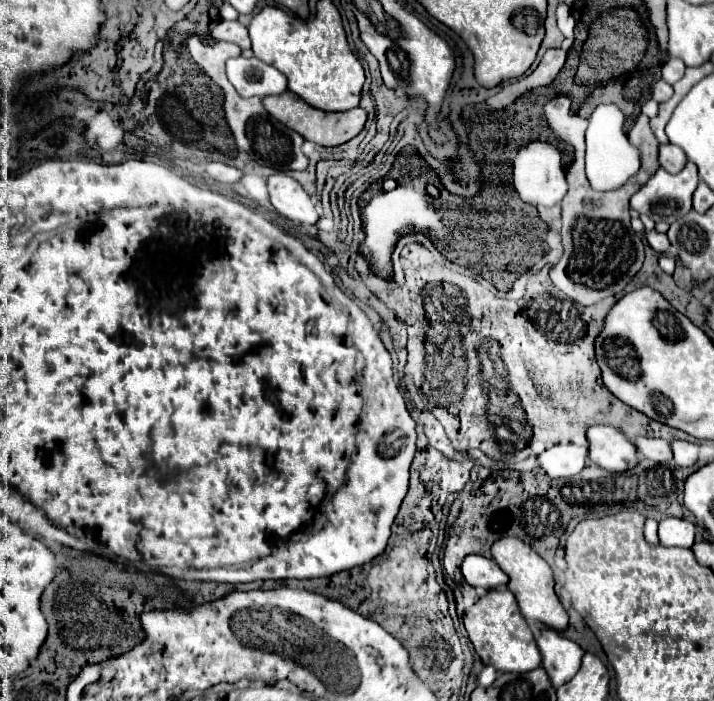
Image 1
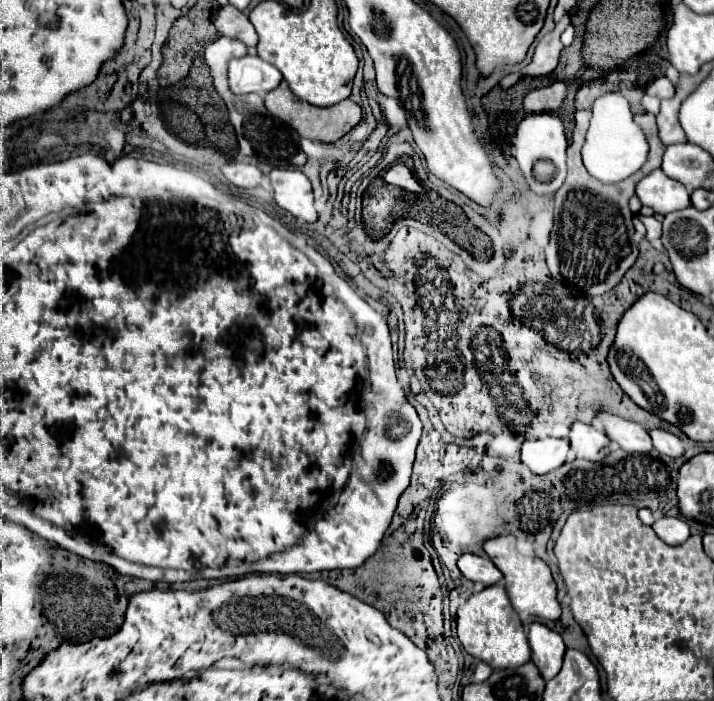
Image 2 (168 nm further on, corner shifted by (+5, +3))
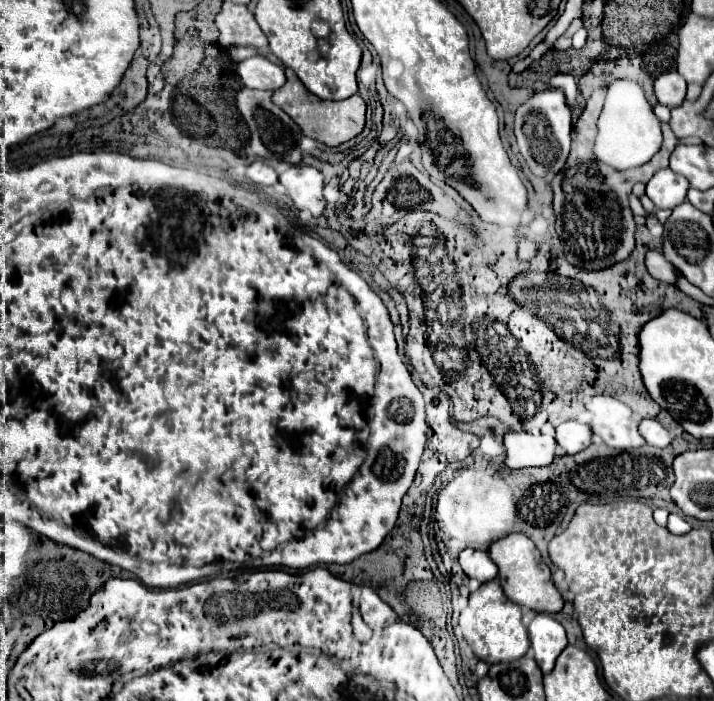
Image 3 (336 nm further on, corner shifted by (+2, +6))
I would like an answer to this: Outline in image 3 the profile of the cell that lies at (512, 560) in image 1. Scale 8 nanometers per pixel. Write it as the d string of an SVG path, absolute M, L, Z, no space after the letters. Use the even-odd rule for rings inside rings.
M509 534L495 540L489 548L489 558L493 558L499 568L499 582L509 600L519 606L529 606L535 612L559 612L563 608L563 598L551 582L549 566L541 560L539 550L525 534Z

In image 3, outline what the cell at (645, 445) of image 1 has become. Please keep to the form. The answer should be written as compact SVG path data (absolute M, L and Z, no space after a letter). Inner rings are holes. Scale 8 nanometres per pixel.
M589 396L585 398L585 410L591 412L591 430L597 434L609 448L631 450L645 444L639 434L639 418L613 396Z

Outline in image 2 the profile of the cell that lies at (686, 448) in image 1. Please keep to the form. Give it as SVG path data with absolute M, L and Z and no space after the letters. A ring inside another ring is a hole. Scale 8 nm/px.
M652 429L650 431L650 437L652 437L652 443L654 443L654 449L658 449L662 455L668 455L668 457L680 457L684 453L684 445L682 441L668 433L668 431L658 431L658 429Z

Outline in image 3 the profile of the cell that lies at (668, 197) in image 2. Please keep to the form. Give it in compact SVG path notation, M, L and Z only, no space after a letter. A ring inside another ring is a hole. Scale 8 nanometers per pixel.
M669 168L659 170L647 184L647 196L653 200L657 208L679 206L681 202L685 202L687 190L689 190L689 182L681 174Z

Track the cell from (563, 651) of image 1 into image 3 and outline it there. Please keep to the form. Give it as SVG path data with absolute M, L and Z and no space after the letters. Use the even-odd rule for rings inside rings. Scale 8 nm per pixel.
M537 614L529 624L529 640L533 658L537 660L543 674L549 674L555 666L557 656L567 646L565 628L549 614Z

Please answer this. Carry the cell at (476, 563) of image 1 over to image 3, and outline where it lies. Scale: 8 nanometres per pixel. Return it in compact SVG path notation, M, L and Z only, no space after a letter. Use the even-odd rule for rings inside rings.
M465 548L459 554L459 564L469 578L477 578L479 582L489 582L497 578L497 566L493 564L487 552Z

